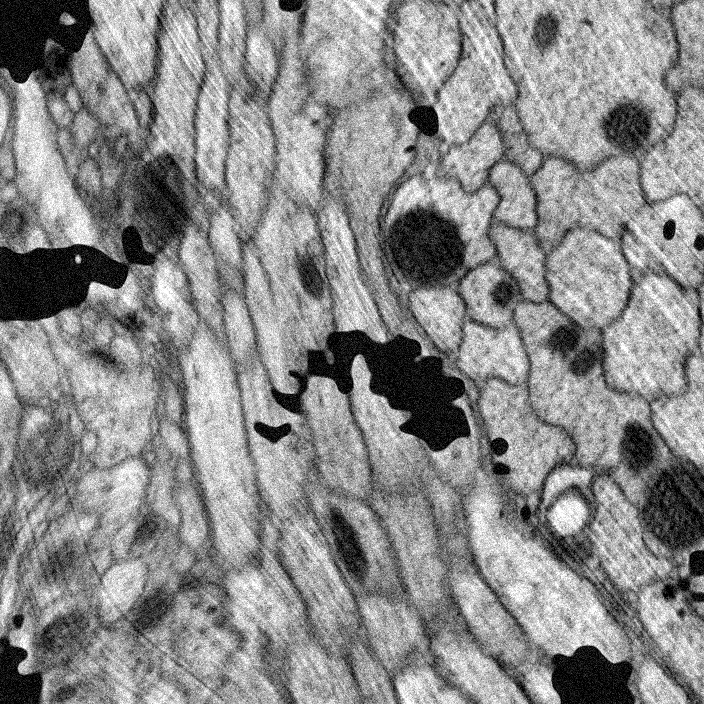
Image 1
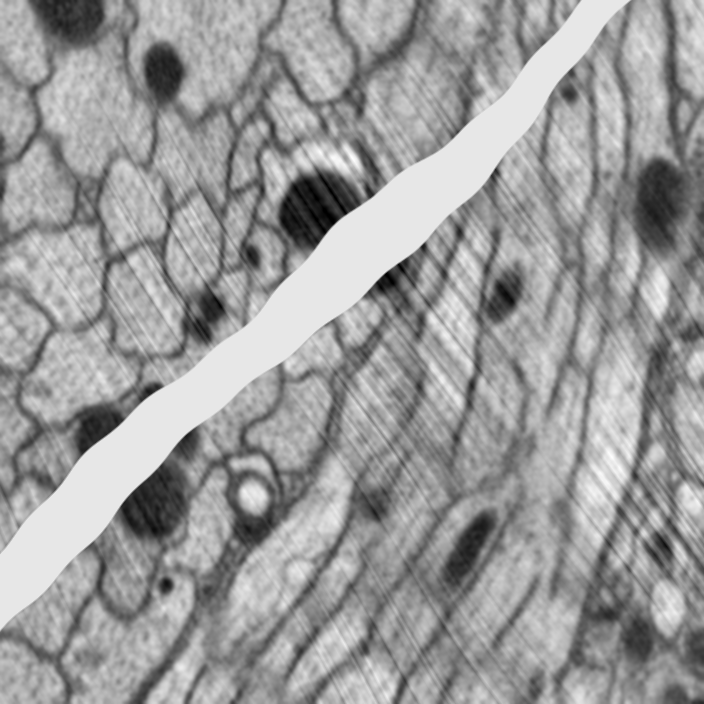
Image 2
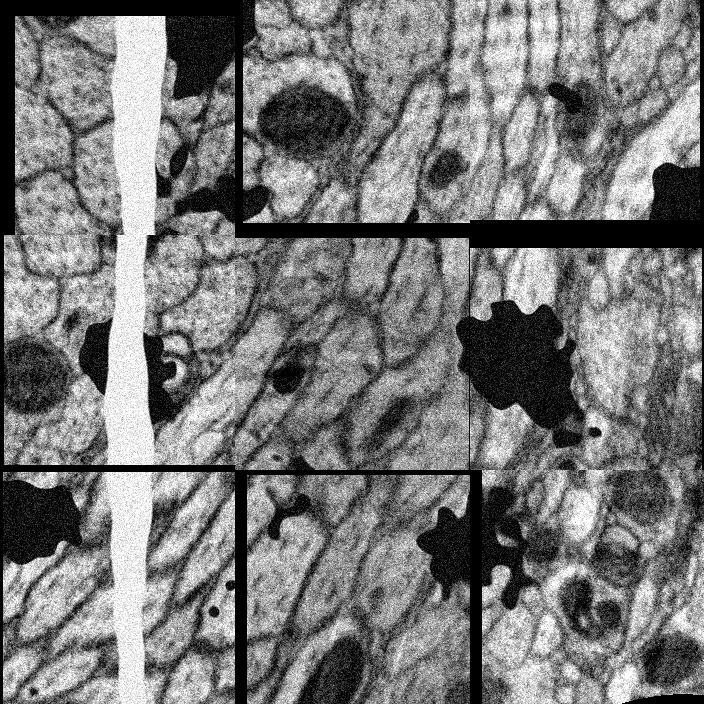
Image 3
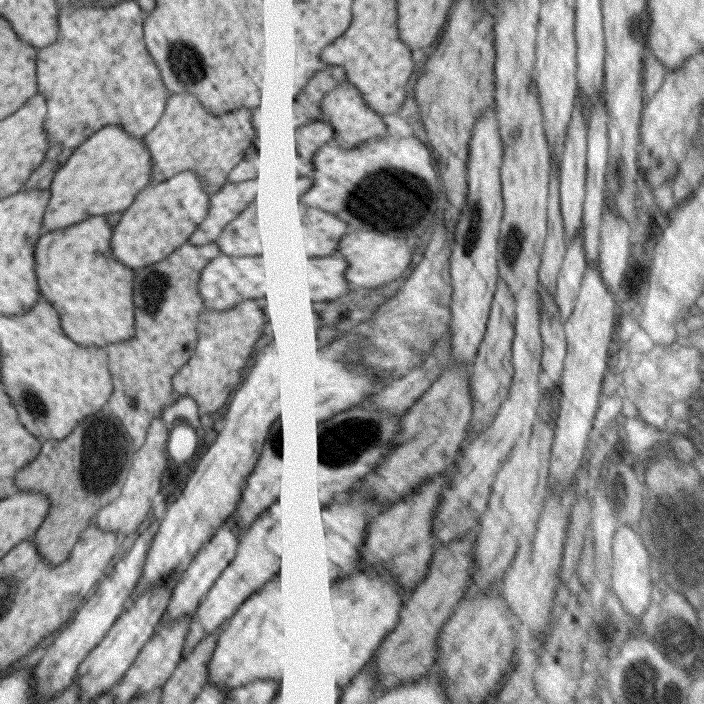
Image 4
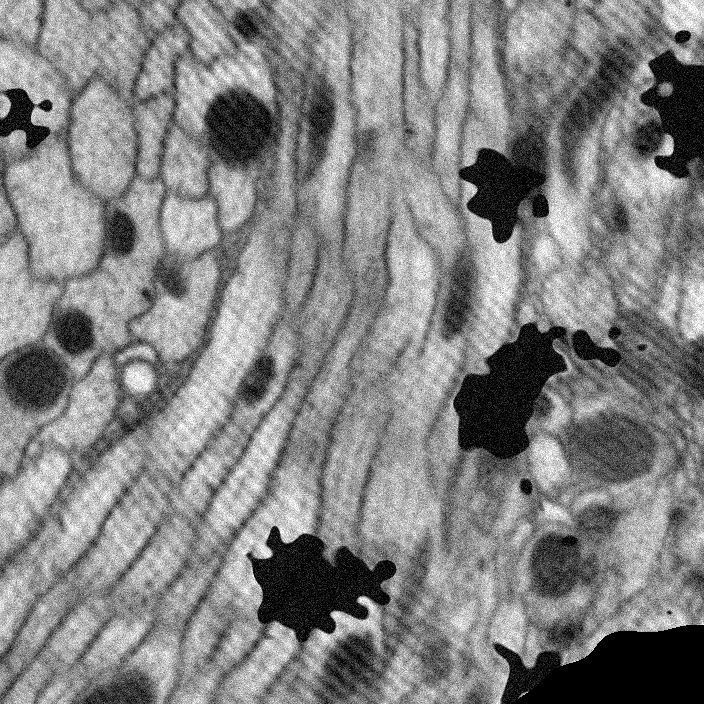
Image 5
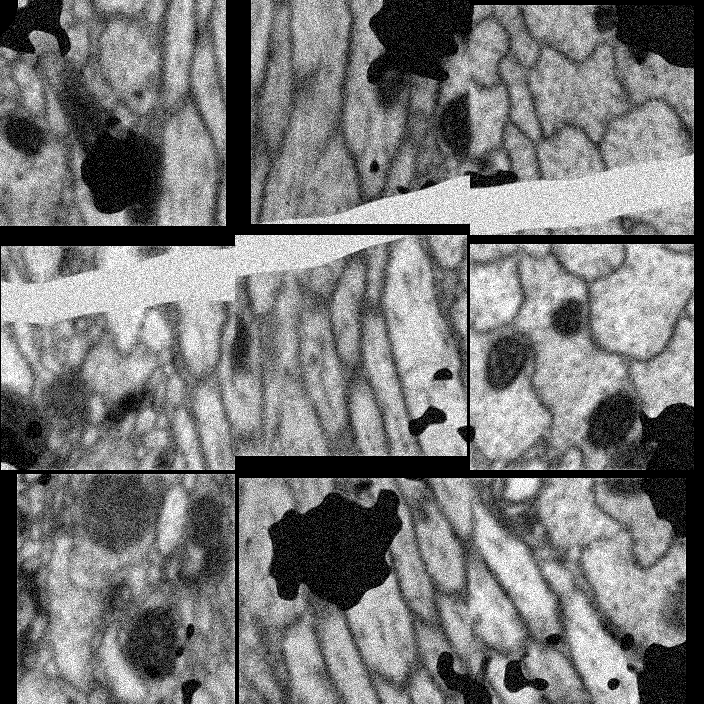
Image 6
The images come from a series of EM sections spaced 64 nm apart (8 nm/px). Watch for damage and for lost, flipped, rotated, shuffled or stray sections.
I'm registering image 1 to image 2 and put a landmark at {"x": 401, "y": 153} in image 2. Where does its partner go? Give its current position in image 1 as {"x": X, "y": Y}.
{"x": 368, "y": 178}

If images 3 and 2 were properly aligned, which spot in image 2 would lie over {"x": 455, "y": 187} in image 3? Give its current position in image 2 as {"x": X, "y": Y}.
{"x": 520, "y": 305}

